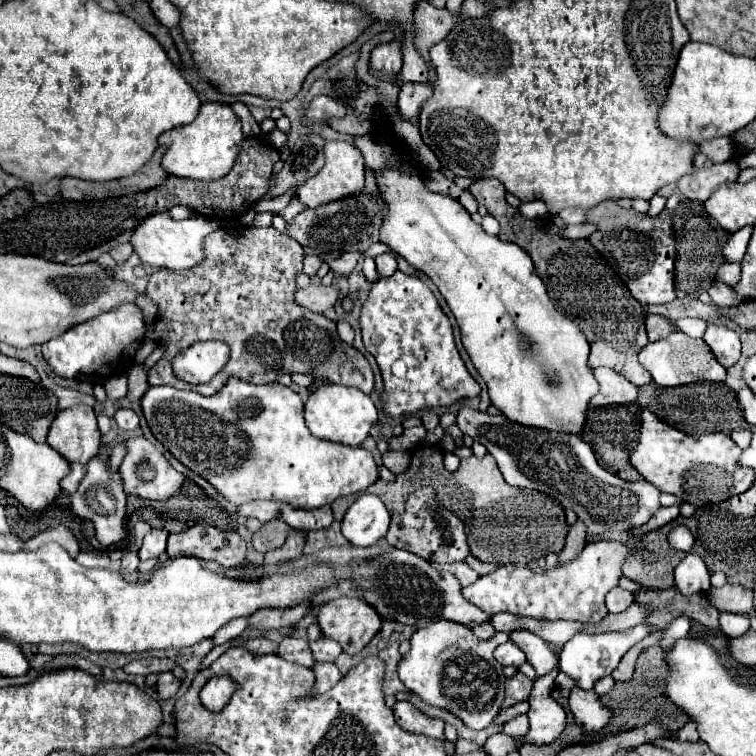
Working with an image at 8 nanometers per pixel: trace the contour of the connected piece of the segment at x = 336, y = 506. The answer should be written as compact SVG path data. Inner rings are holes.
M343 496L343 498L337 498L333 504L331 504L331 508L333 508L333 514L335 514L335 520L343 520L343 516L345 516L345 512L347 512L347 508L353 504L353 500L355 500L357 496Z

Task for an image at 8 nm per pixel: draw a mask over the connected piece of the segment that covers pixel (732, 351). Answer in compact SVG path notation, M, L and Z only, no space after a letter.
M709 324L703 334L703 340L707 342L707 346L715 354L715 358L725 368L731 368L739 360L741 340L735 330L725 328L725 326L717 326L717 324Z

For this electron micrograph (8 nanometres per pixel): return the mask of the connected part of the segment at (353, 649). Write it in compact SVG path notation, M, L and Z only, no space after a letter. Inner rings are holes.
M341 596L319 608L317 624L323 636L341 644L343 652L359 654L379 632L381 618L365 600Z

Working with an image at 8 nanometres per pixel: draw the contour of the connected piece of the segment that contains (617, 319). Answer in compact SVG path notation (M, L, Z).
M495 178L475 180L467 190L475 196L479 204L489 210L493 218L499 220L499 240L513 242L531 256L535 270L547 286L549 298L555 308L567 318L571 318L585 334L591 344L589 368L595 370L599 366L607 366L635 386L649 384L651 374L637 360L639 350L649 342L645 332L643 306L631 296L627 286L611 270L607 270L607 264L597 258L597 250L591 248L587 240L559 238L553 222L545 218L527 220L525 216L521 216L517 208L505 202L505 186Z

